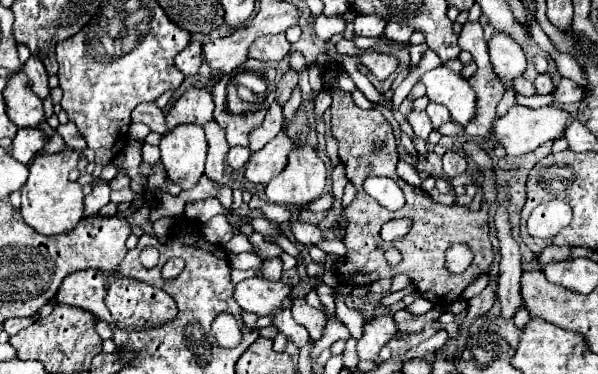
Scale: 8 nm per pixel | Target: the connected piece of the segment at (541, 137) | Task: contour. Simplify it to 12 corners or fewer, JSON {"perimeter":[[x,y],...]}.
{"perimeter":[[512,106],[494,124],[492,146],[522,156],[564,138],[560,106]]}

